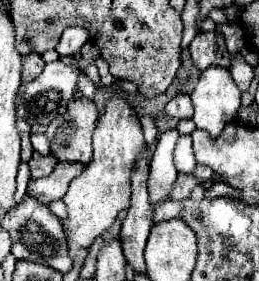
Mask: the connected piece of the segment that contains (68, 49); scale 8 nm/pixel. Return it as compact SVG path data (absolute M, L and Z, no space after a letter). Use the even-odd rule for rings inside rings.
M66 27L66 31L60 35L58 39L58 55L62 57L68 57L68 55L74 55L76 51L82 49L82 45L90 39L88 31L82 29L82 27Z

